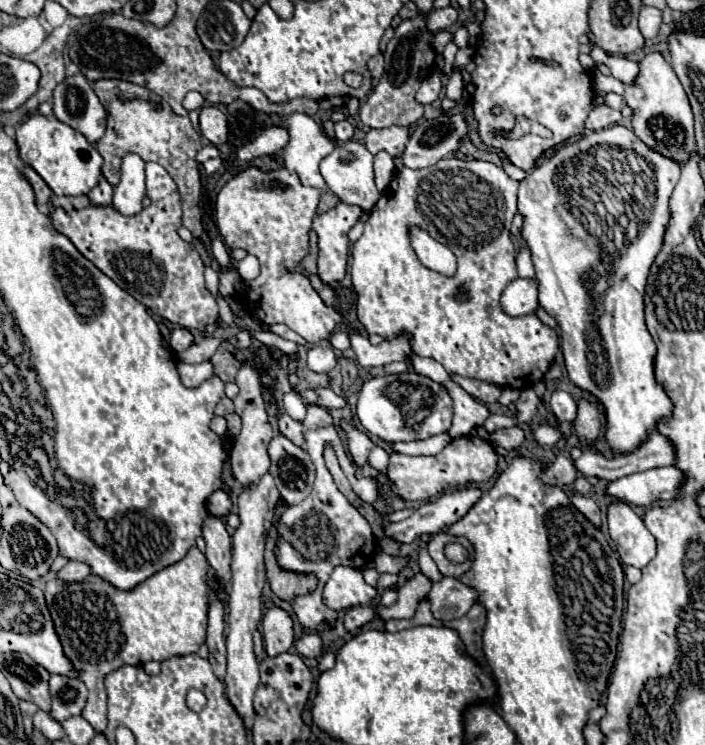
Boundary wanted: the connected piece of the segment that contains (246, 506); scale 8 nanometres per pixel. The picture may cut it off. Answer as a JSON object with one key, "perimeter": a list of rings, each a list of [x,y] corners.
{"perimeter":[[[270,473],[262,475],[262,479],[256,485],[244,487],[238,495],[238,515],[240,515],[240,527],[236,529],[232,537],[232,585],[230,585],[230,601],[226,609],[226,625],[228,625],[228,673],[224,679],[224,695],[230,699],[232,707],[238,711],[238,715],[244,721],[246,729],[252,729],[254,723],[254,707],[252,699],[258,687],[258,661],[252,649],[252,631],[256,631],[258,621],[262,617],[260,613],[260,595],[262,587],[266,583],[266,569],[264,569],[264,543],[268,529],[272,525],[274,507],[280,499],[280,493],[276,489],[274,477]]]}

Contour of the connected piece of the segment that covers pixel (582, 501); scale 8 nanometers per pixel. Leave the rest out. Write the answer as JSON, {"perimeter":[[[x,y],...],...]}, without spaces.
{"perimeter":[[[572,495],[572,505],[580,511],[580,513],[584,513],[596,527],[600,527],[600,509],[598,509],[598,505],[592,501],[592,499],[588,499],[588,497],[582,497],[582,495]]]}

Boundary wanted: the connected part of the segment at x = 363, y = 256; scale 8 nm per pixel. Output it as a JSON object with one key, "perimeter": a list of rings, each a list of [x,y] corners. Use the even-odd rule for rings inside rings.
{"perimeter":[[[394,157],[394,165],[396,165],[396,173],[394,173],[392,183],[380,195],[378,203],[370,211],[370,219],[364,225],[362,237],[352,247],[352,283],[354,283],[354,289],[358,293],[358,319],[360,319],[360,323],[366,327],[366,331],[370,335],[376,333],[376,335],[380,335],[384,339],[390,339],[390,337],[398,335],[400,331],[412,333],[412,351],[416,355],[436,359],[448,373],[458,373],[462,377],[478,379],[478,381],[492,383],[492,385],[506,387],[506,389],[526,389],[526,387],[532,387],[536,383],[536,379],[542,381],[546,369],[552,365],[552,361],[554,361],[554,357],[556,357],[556,353],[560,349],[558,347],[558,335],[556,335],[556,331],[550,329],[550,327],[546,327],[544,323],[540,323],[540,319],[534,313],[526,315],[526,317],[510,317],[500,307],[500,293],[504,291],[504,287],[514,277],[518,277],[516,275],[516,263],[514,263],[514,243],[510,239],[510,225],[512,225],[514,215],[516,215],[516,191],[518,191],[520,183],[514,181],[512,177],[508,177],[502,167],[498,167],[494,163],[488,163],[488,161],[462,161],[462,159],[456,159],[456,157],[446,157],[446,159],[440,159],[434,167],[410,169],[410,167],[402,165],[400,157]],[[412,227],[418,227],[418,229],[426,231],[430,237],[434,237],[436,241],[440,241],[442,245],[446,245],[456,255],[458,269],[456,269],[456,273],[452,277],[438,275],[436,271],[424,267],[418,261],[412,245],[410,245],[410,235],[408,235]]]}

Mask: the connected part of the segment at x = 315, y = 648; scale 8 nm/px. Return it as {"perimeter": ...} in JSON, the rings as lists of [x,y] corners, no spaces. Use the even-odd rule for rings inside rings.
{"perimeter":[[[308,633],[308,635],[304,635],[304,637],[296,643],[296,649],[298,649],[300,655],[304,655],[304,657],[308,657],[308,659],[320,657],[322,639],[320,639],[320,635],[316,635],[316,633]]]}

